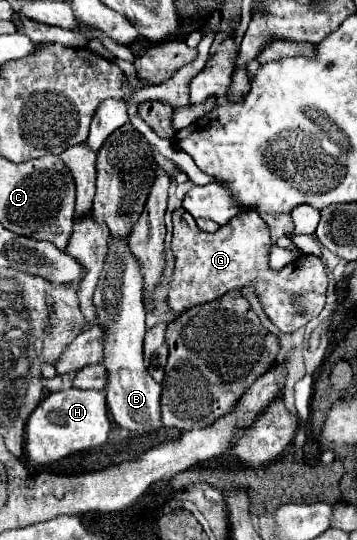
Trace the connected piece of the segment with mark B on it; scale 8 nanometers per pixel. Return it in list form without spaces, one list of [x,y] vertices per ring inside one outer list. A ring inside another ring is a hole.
[[[109,241],[105,267],[93,295],[99,325],[105,327],[105,359],[103,365],[109,373],[105,387],[107,405],[113,421],[135,433],[149,435],[161,429],[161,385],[153,381],[143,363],[143,335],[145,335],[145,307],[143,307],[143,277],[127,241]]]

